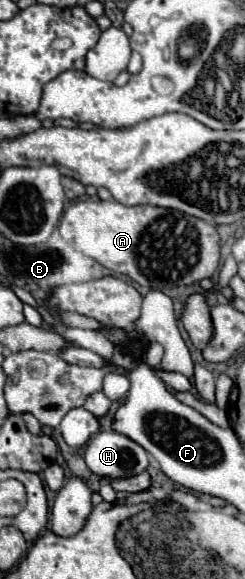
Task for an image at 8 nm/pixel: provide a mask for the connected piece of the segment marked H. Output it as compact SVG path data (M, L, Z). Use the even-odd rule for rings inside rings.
M99 431L87 443L85 461L97 477L121 479L143 473L149 455L141 445L117 431Z

